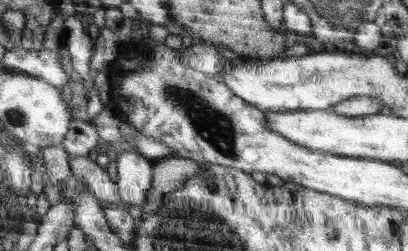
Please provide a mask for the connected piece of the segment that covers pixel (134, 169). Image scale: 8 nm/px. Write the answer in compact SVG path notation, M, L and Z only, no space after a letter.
M123 152L115 156L115 160L118 171L116 184L121 205L144 203L147 189L152 186L151 175L154 175L151 163L145 156L135 152Z

